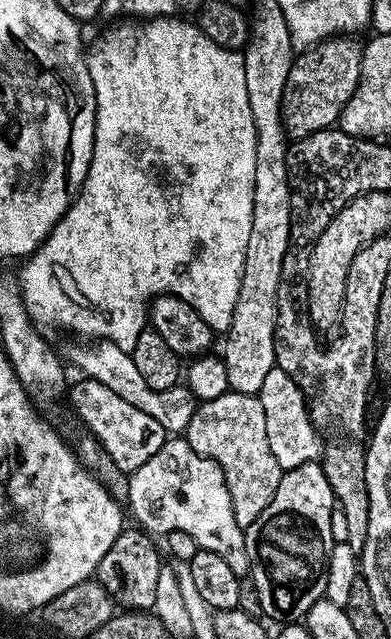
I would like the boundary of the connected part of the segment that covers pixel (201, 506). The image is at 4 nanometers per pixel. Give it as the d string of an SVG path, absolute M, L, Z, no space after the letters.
M168 438L161 449L157 449L157 453L145 461L145 465L130 472L125 503L129 511L131 506L139 522L136 524L142 530L159 537L165 537L171 531L189 533L189 537L193 537L202 550L217 553L217 557L225 557L233 573L246 576L250 572L244 528L237 525L223 470L211 459L198 455L187 444L186 438Z

